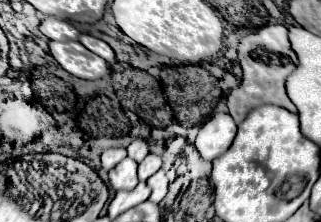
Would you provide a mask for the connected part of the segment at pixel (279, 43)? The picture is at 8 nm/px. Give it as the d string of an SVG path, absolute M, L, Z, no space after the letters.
M265 25L255 33L245 35L239 45L239 65L243 69L241 85L227 95L229 115L235 119L235 123L241 123L249 111L269 103L285 107L291 113L297 113L297 107L291 103L291 99L285 93L285 79L295 71L297 55L289 45L287 29L283 25Z

